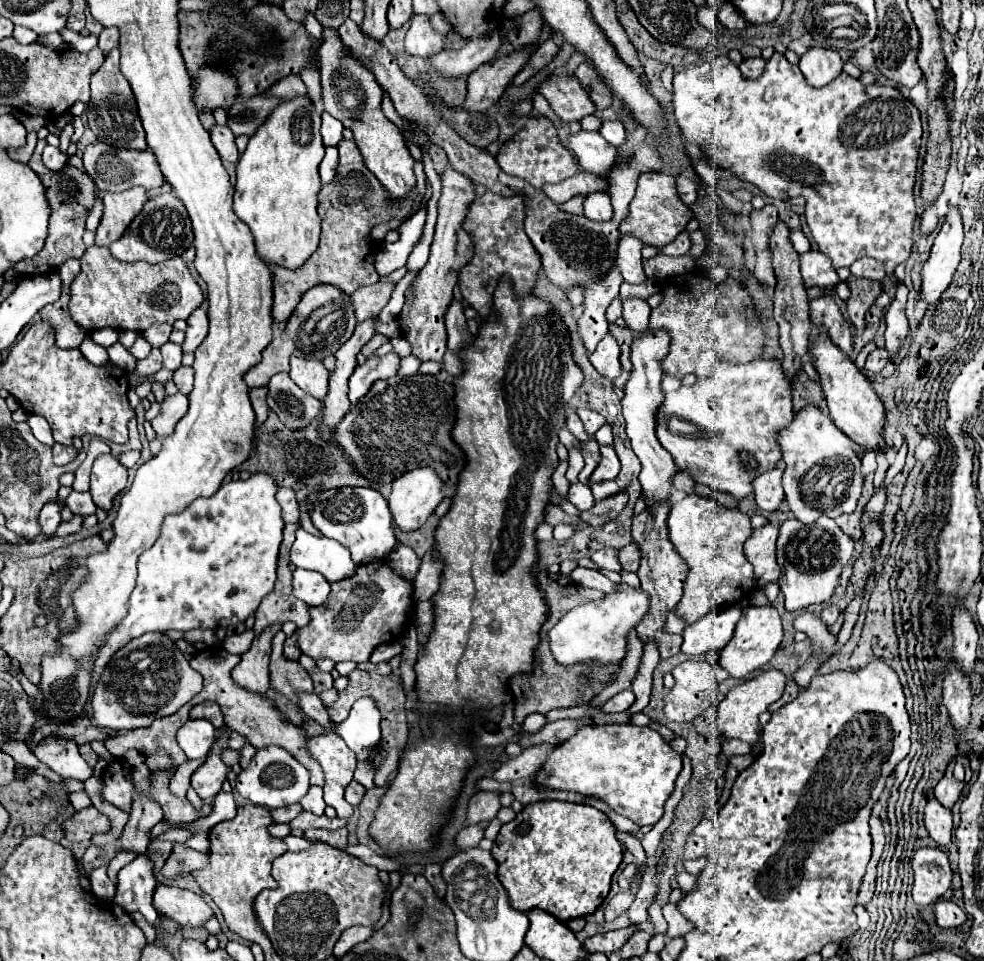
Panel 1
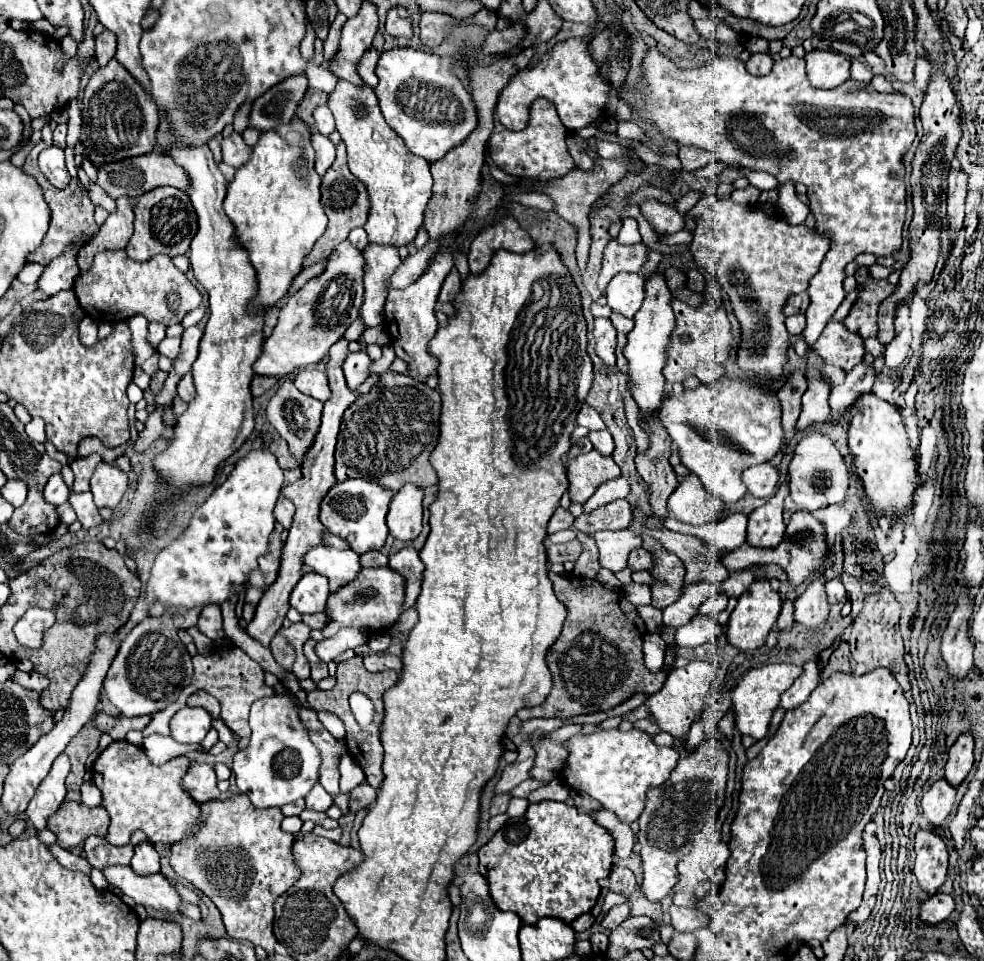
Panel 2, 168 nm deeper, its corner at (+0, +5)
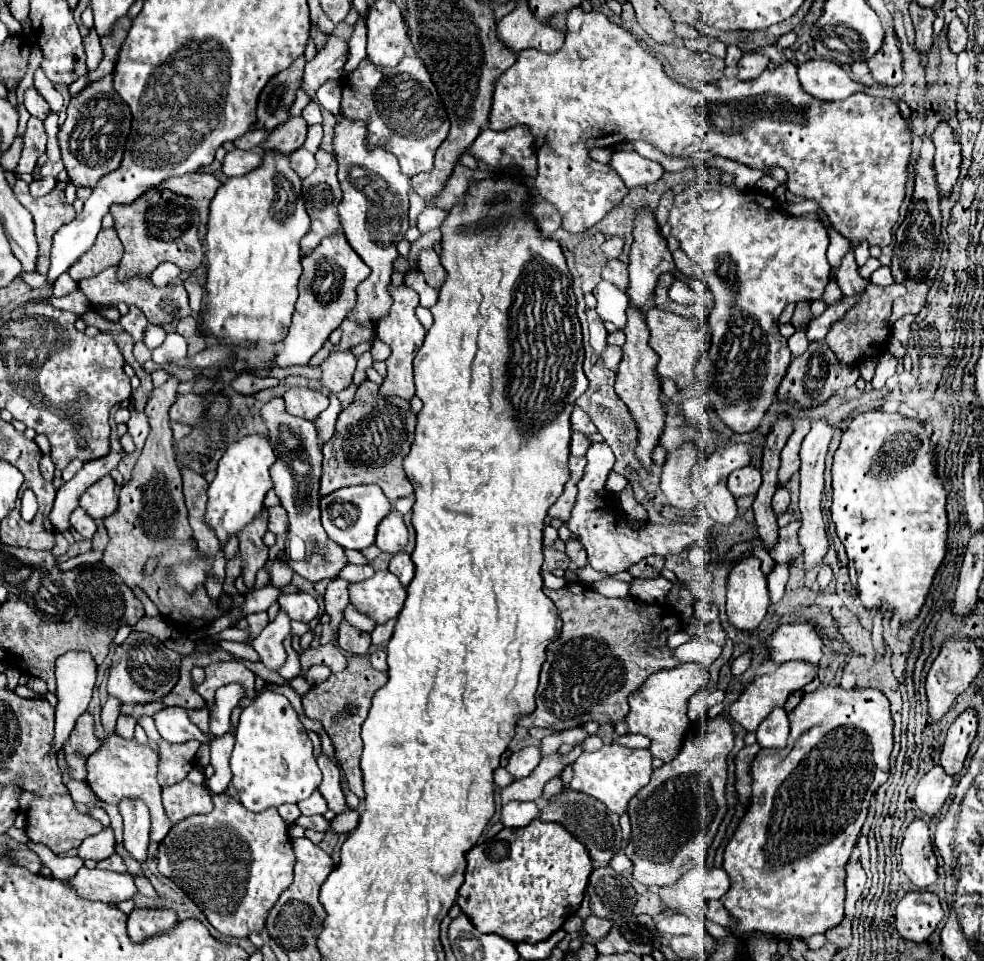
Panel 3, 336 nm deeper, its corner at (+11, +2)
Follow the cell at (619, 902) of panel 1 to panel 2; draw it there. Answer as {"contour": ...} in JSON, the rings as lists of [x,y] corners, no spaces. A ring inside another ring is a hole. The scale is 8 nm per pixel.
{"contour":[[[627,903],[615,905],[615,907],[605,915],[605,919],[603,919],[603,927],[609,929],[609,931],[613,931],[613,929],[617,929],[627,917],[629,917],[629,905],[627,905]]]}

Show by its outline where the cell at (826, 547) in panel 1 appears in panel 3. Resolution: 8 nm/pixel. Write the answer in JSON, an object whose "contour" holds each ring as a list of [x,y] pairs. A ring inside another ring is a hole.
{"contour":[[[794,520],[790,522],[788,526],[780,528],[778,530],[778,542],[776,546],[770,550],[770,556],[776,564],[786,564],[786,562],[792,562],[796,560],[796,556],[802,554],[802,548],[798,544],[798,528],[800,528],[800,520]]]}

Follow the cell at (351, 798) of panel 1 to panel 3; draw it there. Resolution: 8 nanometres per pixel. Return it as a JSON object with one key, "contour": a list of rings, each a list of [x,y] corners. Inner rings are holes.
{"contour":[[[346,808],[342,814],[336,814],[336,816],[334,816],[334,820],[332,820],[332,830],[338,832],[338,834],[352,832],[352,830],[358,826],[358,818],[360,818],[360,812],[358,812],[358,810]]]}

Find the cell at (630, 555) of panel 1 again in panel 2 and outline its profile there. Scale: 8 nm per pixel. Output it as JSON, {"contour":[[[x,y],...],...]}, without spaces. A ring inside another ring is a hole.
{"contour":[[[643,547],[635,549],[629,555],[629,569],[631,571],[651,571],[653,569],[653,555],[649,551],[645,551]]]}

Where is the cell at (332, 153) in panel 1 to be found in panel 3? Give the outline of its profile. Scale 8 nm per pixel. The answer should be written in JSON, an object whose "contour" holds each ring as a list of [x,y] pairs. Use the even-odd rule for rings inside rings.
{"contour":[[[298,148],[296,152],[292,152],[290,162],[292,162],[292,168],[298,172],[300,178],[306,178],[316,170],[316,158],[306,148]]]}

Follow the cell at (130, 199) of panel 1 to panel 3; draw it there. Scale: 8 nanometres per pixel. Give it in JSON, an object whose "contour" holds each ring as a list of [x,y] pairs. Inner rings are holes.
{"contour":[[[104,228],[98,234],[94,246],[84,256],[80,256],[80,260],[68,270],[68,274],[78,282],[100,274],[112,264],[118,264],[120,258],[122,258],[122,242],[116,234],[116,228]]]}

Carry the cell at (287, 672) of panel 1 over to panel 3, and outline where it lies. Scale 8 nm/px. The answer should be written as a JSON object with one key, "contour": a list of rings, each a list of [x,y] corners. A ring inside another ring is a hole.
{"contour":[[[288,636],[288,640],[284,640],[284,648],[288,652],[288,658],[286,658],[286,664],[280,668],[280,676],[286,678],[286,680],[292,680],[300,674],[302,666],[300,666],[300,654],[292,648],[292,636]]]}

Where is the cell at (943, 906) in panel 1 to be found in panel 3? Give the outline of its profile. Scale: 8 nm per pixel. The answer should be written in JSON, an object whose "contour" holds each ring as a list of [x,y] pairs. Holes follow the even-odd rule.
{"contour":[[[908,892],[896,908],[896,928],[912,942],[924,942],[940,924],[944,912],[932,892]]]}

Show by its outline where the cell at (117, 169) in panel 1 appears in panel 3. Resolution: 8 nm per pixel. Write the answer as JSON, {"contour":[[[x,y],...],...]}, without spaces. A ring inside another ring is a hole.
{"contour":[[[190,172],[190,174],[166,178],[156,188],[158,190],[174,190],[176,194],[192,198],[192,200],[212,200],[216,190],[220,188],[220,182],[212,174]]]}

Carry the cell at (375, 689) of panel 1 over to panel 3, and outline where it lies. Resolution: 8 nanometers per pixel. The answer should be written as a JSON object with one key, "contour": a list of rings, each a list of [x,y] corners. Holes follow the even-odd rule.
{"contour":[[[350,656],[348,664],[346,664],[346,668],[342,672],[330,674],[328,680],[324,680],[322,684],[312,686],[312,690],[306,696],[302,696],[306,716],[312,718],[312,720],[320,720],[324,724],[324,730],[326,730],[326,734],[330,736],[330,740],[334,744],[336,758],[338,758],[342,770],[348,776],[350,790],[360,800],[364,800],[362,770],[360,770],[360,756],[362,756],[360,726],[366,720],[366,714],[368,714],[370,700],[372,700],[374,692],[378,688],[382,688],[386,682],[388,682],[388,676],[384,672],[374,670],[366,656]]]}

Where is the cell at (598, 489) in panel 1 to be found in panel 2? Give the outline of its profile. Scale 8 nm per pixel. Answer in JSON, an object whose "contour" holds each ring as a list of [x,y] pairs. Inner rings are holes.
{"contour":[[[617,477],[611,483],[603,483],[603,487],[599,487],[595,491],[595,495],[583,505],[583,513],[591,513],[601,505],[607,505],[609,501],[617,501],[629,495],[629,481],[625,477]]]}

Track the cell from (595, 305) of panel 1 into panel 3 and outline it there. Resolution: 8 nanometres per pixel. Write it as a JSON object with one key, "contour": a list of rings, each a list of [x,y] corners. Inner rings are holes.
{"contour":[[[608,238],[602,246],[600,246],[600,252],[606,260],[618,260],[618,256],[622,254],[622,246],[624,246],[624,240],[622,238]]]}

